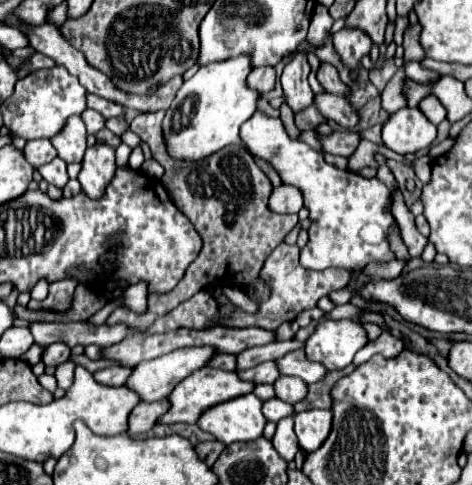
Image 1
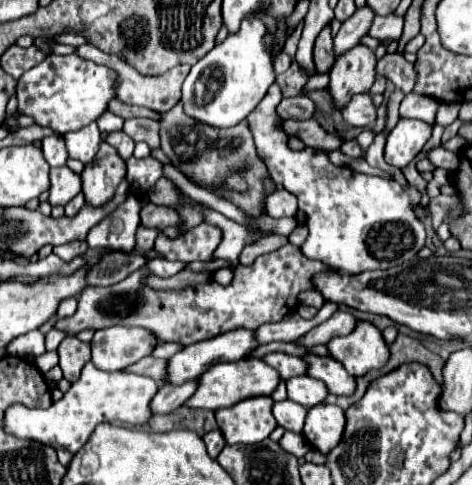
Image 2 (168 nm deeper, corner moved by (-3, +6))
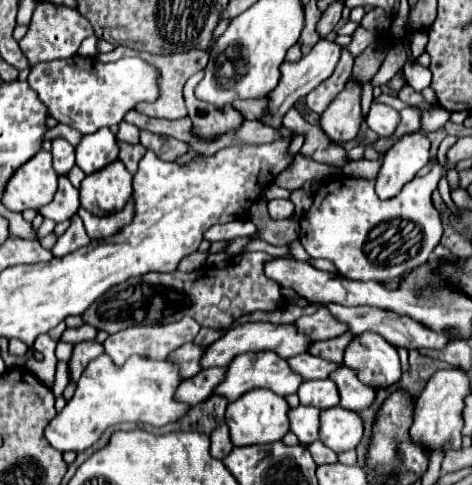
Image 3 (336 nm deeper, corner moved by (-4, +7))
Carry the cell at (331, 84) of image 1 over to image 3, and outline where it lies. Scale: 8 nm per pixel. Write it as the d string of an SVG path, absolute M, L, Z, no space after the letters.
M333 3L327 7L327 11L321 15L321 19L317 23L319 37L327 37L335 29L337 21L341 19L341 9L343 9L343 3Z

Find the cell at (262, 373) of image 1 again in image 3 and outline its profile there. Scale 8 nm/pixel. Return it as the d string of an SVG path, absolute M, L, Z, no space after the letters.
M301 353L297 357L289 357L289 367L295 373L301 373L303 379L325 379L331 371L335 371L339 365L325 361L321 357L309 355L309 353Z

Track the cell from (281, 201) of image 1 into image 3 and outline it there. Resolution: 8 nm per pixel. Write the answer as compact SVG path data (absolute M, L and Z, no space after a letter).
M273 199L267 205L271 219L287 219L293 213L293 203L289 199Z

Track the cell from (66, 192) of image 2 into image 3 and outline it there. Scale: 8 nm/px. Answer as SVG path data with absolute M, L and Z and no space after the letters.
M61 175L59 177L59 189L53 197L51 203L47 203L45 207L39 209L39 213L43 217L49 217L53 219L55 223L61 223L61 221L67 221L71 219L79 209L79 191L71 185L71 181Z

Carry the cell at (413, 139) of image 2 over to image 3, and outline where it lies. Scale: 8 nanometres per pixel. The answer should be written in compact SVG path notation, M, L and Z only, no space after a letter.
M423 133L403 135L385 155L377 175L375 191L381 199L389 199L409 183L415 173L429 163L429 139Z

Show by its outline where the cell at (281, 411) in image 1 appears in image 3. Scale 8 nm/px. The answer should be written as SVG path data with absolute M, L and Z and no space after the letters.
M293 407L287 413L291 431L297 435L301 443L313 443L317 441L317 431L319 431L319 409L315 407Z

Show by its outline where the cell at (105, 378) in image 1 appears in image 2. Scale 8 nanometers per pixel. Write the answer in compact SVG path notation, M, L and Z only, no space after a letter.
M148 356L136 362L136 366L128 366L128 372L144 374L144 376L154 378L158 384L166 384L166 366L168 366L168 360L158 360L158 358Z

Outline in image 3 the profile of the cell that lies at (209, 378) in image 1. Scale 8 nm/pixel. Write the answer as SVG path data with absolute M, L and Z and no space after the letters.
M261 351L261 353L243 353L237 355L229 365L227 365L229 373L225 373L225 381L221 381L221 385L217 385L217 389L213 391L213 395L221 395L229 401L235 401L237 397L241 397L243 393L257 389L257 387L265 387L277 395L289 395L295 393L297 387L301 385L301 377L297 373L293 373L287 365L287 361L283 357L279 357L273 351Z

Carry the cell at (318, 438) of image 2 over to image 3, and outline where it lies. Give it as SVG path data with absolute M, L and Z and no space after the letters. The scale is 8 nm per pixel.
M333 407L321 411L319 441L335 453L355 449L363 437L363 423L355 411Z

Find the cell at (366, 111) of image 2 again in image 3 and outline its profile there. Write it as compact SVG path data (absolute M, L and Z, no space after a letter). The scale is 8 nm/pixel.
M373 101L371 107L369 107L369 113L365 117L365 123L379 137L387 137L389 133L395 131L395 127L399 123L399 113L395 109L391 109L389 105L383 105L379 101Z

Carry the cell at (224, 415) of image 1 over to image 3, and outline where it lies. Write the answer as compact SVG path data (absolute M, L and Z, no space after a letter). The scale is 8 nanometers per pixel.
M253 389L227 405L225 423L231 431L231 441L235 447L257 445L257 443L275 443L289 431L287 421L287 401L281 395L275 395L269 389Z

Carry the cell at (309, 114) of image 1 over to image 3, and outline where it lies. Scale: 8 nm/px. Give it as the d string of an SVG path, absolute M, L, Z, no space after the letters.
M249 99L249 101L235 101L235 109L239 109L245 119L261 119L267 113L267 99Z

